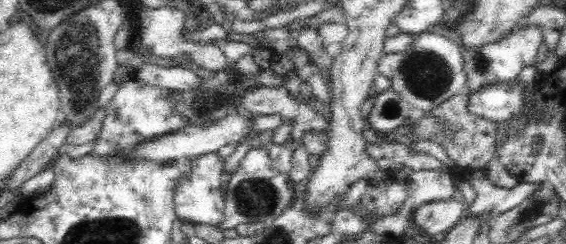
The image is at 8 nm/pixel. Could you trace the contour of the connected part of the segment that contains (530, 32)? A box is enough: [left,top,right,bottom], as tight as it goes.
[463,25,543,94]

